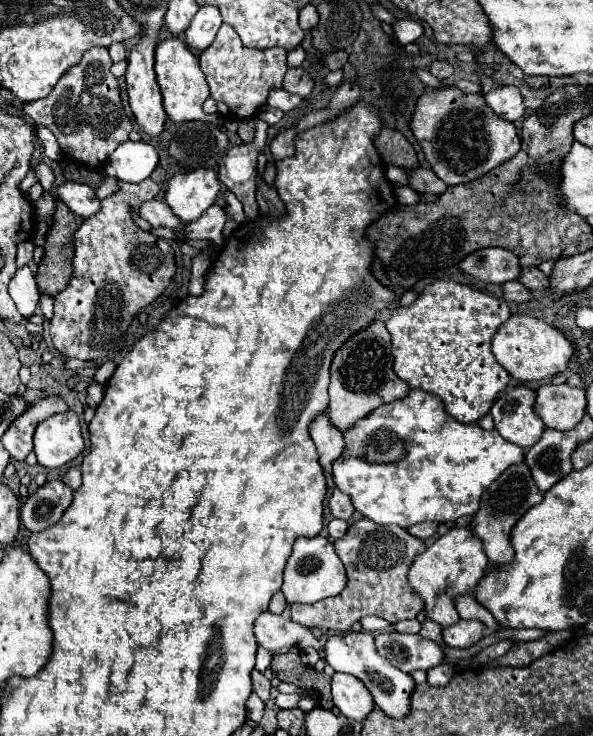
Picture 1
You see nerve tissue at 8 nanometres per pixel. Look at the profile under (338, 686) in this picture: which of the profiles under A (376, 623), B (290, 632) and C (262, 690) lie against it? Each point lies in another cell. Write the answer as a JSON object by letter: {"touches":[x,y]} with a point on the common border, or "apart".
{"A":"apart","B":"apart","C":"apart"}

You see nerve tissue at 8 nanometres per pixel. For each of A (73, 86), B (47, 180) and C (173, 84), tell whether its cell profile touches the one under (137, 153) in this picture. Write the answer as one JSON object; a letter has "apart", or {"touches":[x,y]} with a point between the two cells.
{"A":{"touches":[113,152]},"B":"apart","C":"apart"}

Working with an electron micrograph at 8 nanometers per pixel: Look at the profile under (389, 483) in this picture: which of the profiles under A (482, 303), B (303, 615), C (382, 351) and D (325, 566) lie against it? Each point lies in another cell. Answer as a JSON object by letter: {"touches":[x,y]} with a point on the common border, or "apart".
{"A":{"touches":[443,404]},"B":{"touches":[385,524]},"C":{"touches":[375,408]},"D":"apart"}

